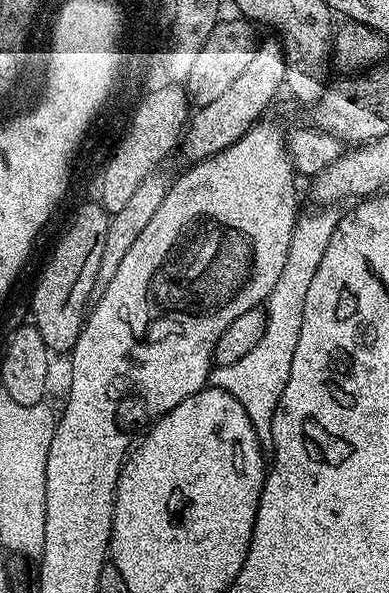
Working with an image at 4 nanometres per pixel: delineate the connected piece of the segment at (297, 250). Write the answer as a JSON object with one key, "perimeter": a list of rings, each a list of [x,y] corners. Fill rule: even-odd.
{"perimeter":[[[316,207],[313,213],[297,216],[294,235],[290,235],[290,251],[286,255],[286,267],[282,267],[282,275],[278,275],[278,283],[268,296],[266,312],[268,322],[262,339],[238,363],[216,365],[210,374],[210,385],[213,389],[224,389],[250,415],[250,423],[254,427],[254,435],[260,448],[269,445],[274,447],[274,411],[278,407],[278,399],[290,379],[290,363],[294,363],[294,347],[298,347],[298,335],[302,335],[302,315],[306,307],[306,291],[310,291],[310,279],[314,279],[314,271],[318,271],[318,263],[322,263],[322,255],[326,255],[326,247],[330,243],[330,235],[334,235],[338,220],[337,210],[332,207]]]}

